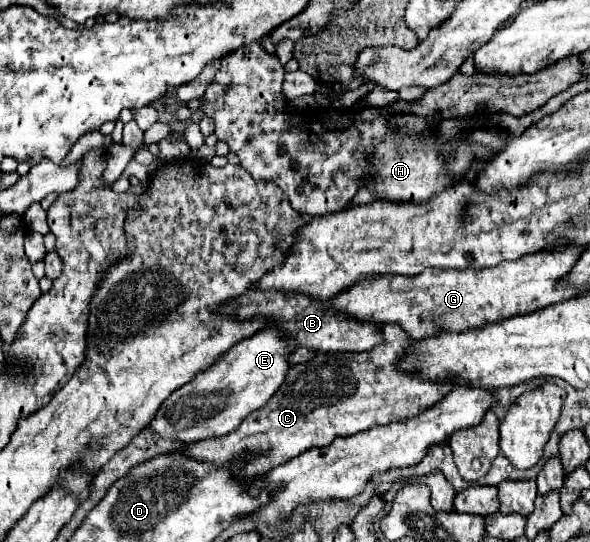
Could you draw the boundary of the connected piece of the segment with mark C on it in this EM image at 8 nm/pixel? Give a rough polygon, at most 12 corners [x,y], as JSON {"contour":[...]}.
{"contour":[[367,352],[291,366],[237,430],[183,454],[237,480],[337,436],[415,418],[457,386]]}

